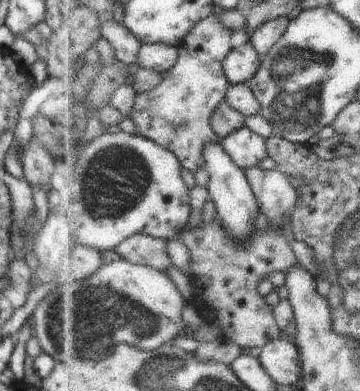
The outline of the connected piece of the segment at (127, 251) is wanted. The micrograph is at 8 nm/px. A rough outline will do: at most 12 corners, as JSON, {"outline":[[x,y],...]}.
{"outline":[[138,234],[117,248],[123,259],[166,272],[171,240]]}

